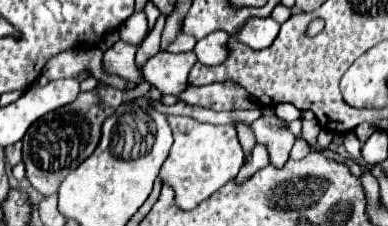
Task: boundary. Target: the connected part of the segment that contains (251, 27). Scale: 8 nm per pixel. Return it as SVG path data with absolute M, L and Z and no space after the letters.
M250 17L242 25L242 29L236 31L236 39L240 43L250 45L252 49L264 49L276 39L278 31L280 31L280 25L274 19L270 19L270 17L266 17L266 19L264 17Z

